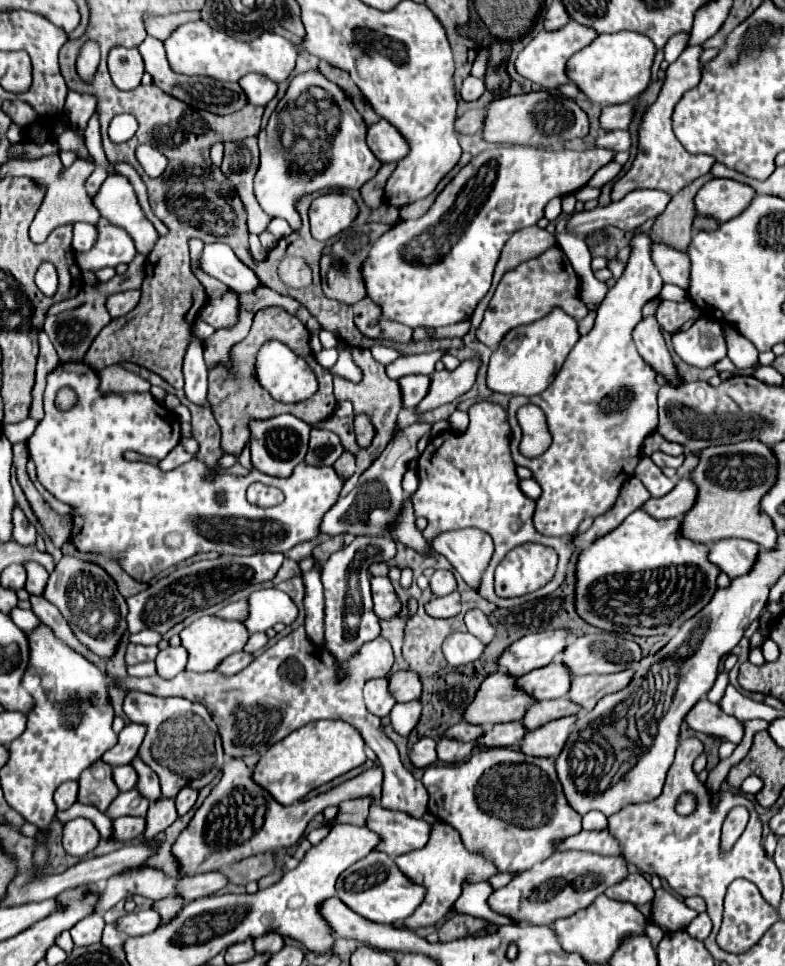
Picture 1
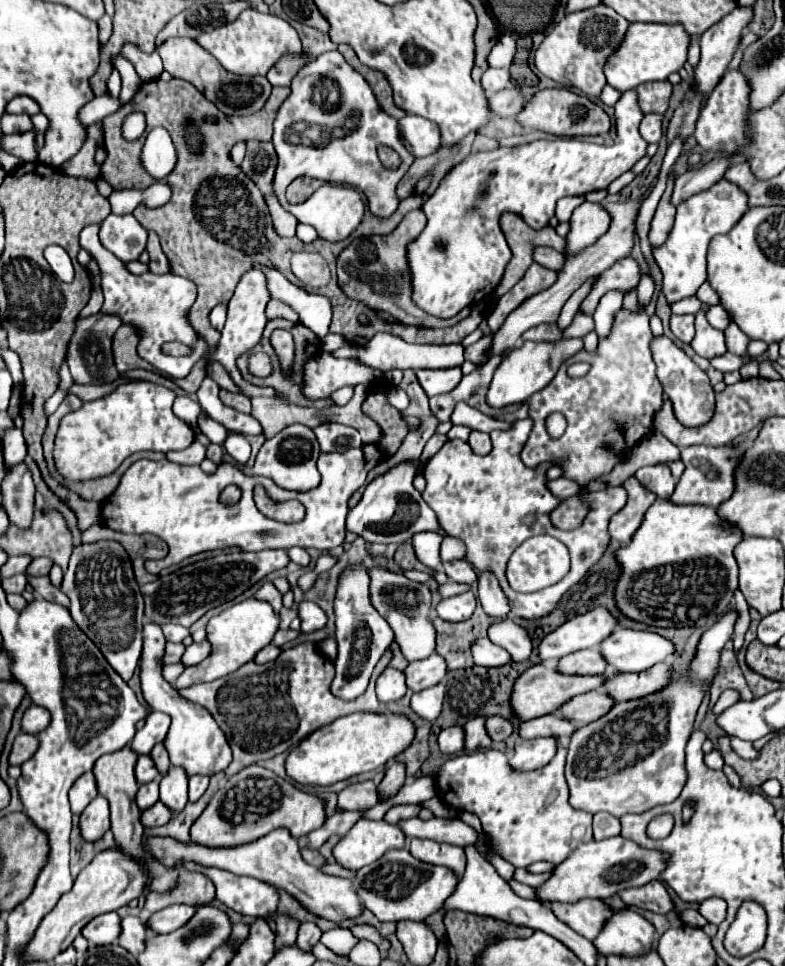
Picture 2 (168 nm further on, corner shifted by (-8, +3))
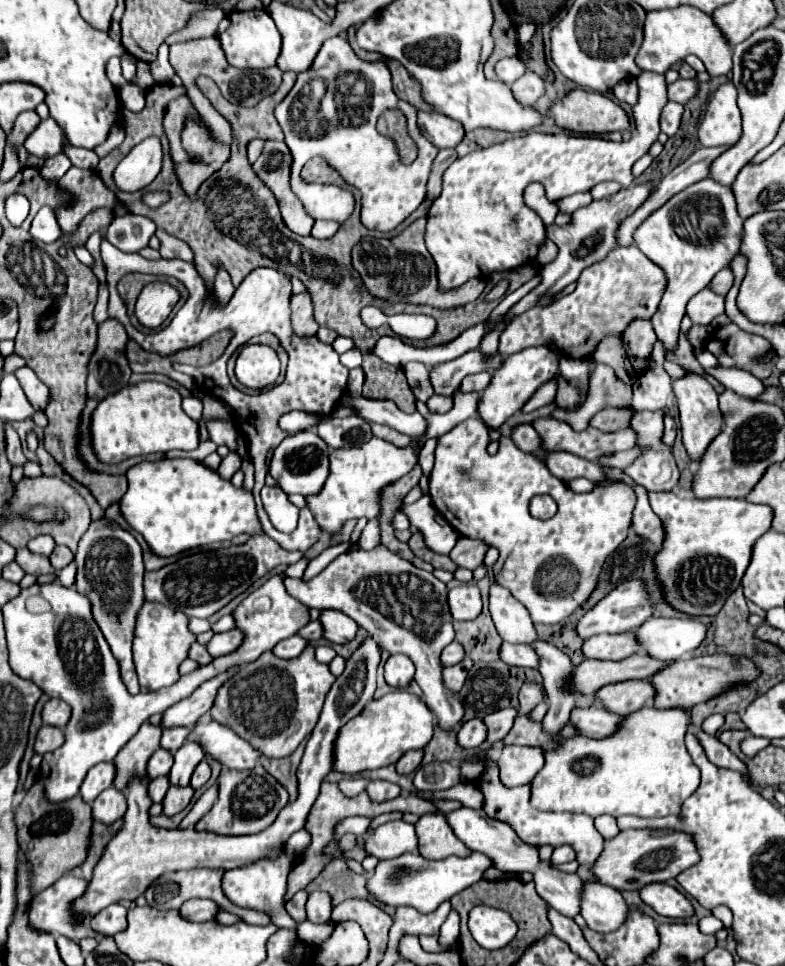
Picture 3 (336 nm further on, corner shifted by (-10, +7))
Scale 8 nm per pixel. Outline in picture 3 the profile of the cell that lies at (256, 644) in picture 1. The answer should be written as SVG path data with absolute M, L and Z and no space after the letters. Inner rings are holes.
M312 617L312 621L306 625L306 629L302 629L302 631L300 631L300 637L304 635L308 641L318 643L318 641L322 641L322 633L324 633L322 623L320 623L316 617Z

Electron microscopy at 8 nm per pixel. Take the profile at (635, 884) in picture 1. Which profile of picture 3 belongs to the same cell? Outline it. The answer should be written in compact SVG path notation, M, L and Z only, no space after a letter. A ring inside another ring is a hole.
M666 883L646 885L644 889L640 889L640 897L658 915L666 915L672 919L686 919L694 915L694 907L688 897Z

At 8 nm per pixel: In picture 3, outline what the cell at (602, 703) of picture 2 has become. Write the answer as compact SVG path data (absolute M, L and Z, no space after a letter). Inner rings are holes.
M648 679L612 683L596 693L596 697L600 697L600 703L606 709L612 709L612 713L620 713L624 717L640 711L646 703L654 699L654 695L656 689Z

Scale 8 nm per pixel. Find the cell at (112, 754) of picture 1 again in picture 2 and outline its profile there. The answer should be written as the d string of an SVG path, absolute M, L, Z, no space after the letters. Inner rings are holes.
M156 711L150 713L146 717L144 727L136 731L130 749L134 749L134 753L138 755L148 755L156 743L164 741L168 727L170 727L170 717L166 717L166 713L156 713Z

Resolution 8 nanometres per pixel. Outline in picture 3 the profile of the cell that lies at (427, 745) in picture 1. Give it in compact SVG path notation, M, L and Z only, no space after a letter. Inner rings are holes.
M470 719L462 725L458 733L458 743L462 747L480 747L488 737L488 727L484 725L482 719Z

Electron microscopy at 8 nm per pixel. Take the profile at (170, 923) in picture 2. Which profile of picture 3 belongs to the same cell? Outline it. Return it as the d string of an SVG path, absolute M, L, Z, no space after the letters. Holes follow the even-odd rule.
M208 899L186 901L180 909L180 913L184 913L184 917L188 917L190 921L212 921L212 919L216 919L216 915L220 911L222 909L214 901L208 901Z

